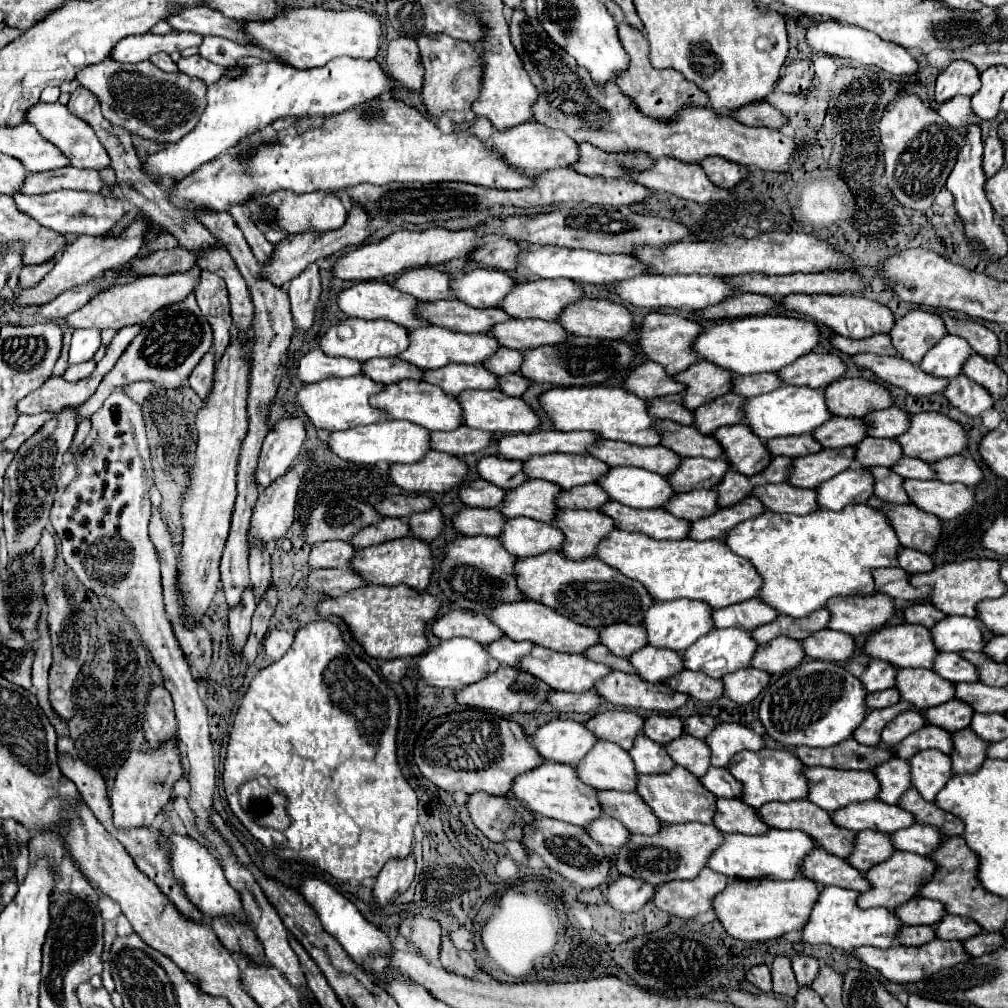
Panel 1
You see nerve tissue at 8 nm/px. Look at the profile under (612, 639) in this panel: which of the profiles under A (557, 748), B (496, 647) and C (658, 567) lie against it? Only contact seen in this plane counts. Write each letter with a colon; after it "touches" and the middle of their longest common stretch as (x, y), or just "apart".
A: apart
B: apart
C: apart

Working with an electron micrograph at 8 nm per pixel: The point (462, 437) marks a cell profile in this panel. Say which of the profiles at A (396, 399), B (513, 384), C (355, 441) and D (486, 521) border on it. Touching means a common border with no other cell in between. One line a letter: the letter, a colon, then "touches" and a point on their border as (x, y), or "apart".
A: touches (445, 430)
B: apart
C: touches (428, 440)
D: apart

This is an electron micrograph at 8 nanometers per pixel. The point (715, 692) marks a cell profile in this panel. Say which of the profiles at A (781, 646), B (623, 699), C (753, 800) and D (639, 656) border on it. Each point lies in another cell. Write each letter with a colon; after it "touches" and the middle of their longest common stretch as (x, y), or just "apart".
A: apart
B: touches (675, 690)
C: apart
D: touches (674, 675)

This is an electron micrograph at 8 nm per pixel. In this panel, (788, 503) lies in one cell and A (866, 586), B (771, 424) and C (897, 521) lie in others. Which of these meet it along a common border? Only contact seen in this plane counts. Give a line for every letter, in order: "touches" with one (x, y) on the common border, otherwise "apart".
A: touches (791, 513)
B: apart
C: apart

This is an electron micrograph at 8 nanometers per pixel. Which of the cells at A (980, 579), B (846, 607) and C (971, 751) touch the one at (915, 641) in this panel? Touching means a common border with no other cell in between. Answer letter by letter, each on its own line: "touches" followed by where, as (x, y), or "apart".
A: apart
B: touches (876, 629)
C: apart

